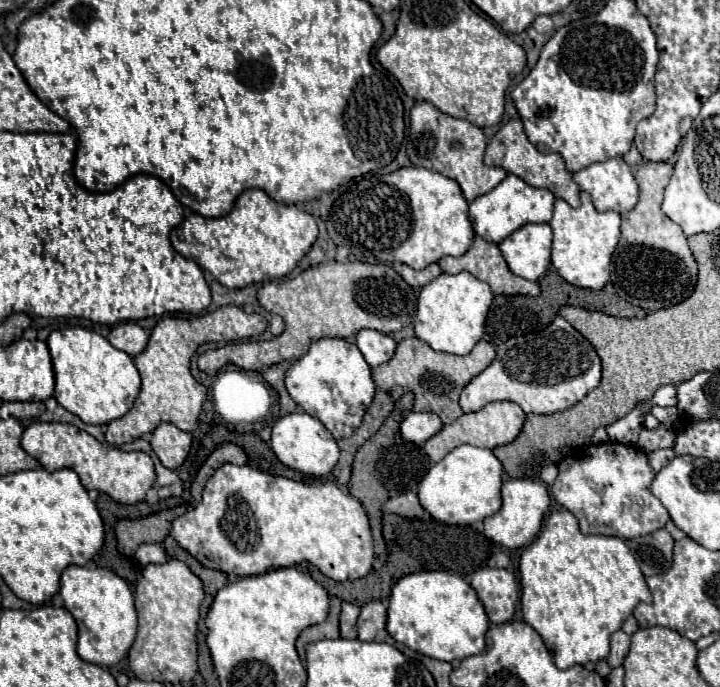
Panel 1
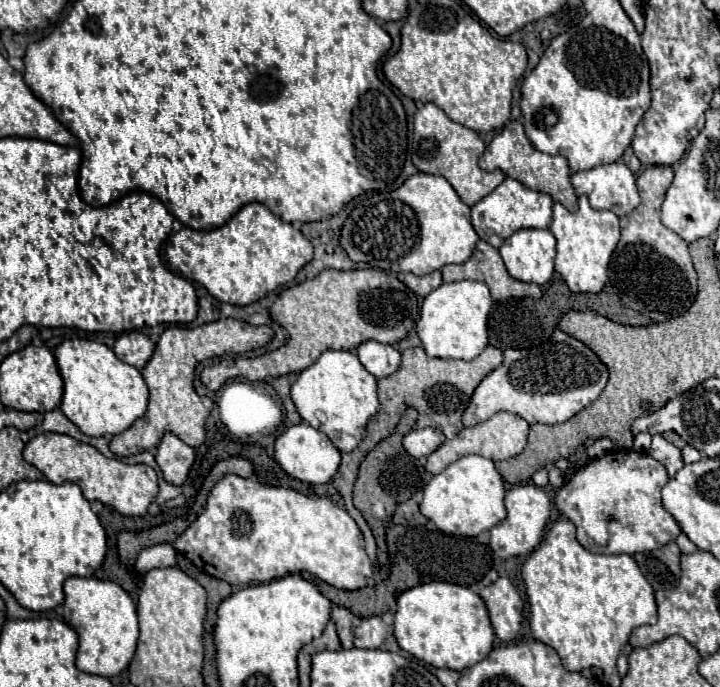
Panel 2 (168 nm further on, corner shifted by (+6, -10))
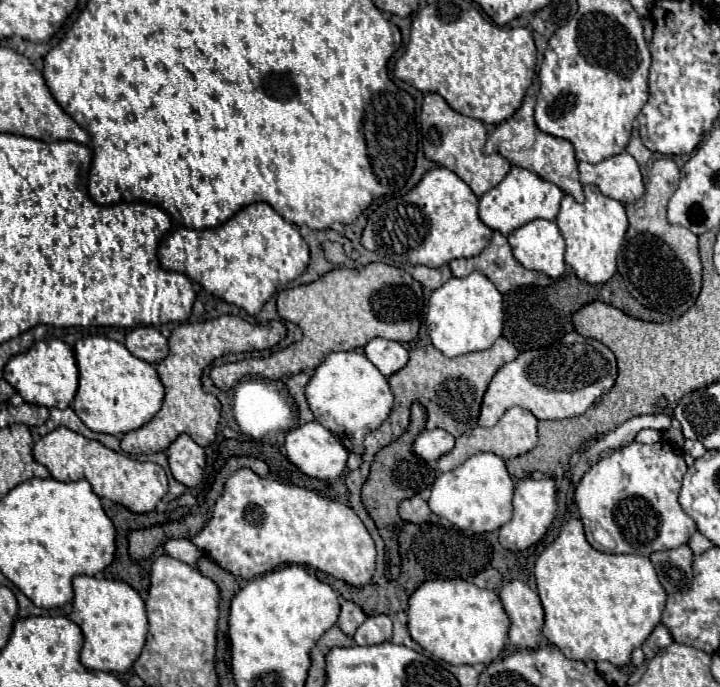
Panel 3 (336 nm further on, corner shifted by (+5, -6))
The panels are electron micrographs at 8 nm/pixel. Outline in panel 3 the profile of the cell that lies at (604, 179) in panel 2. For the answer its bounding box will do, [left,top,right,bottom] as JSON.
[579,152,643,204]

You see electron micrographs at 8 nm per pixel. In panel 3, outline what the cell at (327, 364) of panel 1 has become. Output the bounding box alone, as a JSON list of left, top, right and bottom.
[305,350,393,454]

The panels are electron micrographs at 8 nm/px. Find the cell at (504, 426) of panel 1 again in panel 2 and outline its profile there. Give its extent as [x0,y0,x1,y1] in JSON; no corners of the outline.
[426,412,530,474]

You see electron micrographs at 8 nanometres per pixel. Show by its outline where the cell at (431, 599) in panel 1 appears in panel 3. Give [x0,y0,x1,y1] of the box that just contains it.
[407,580,509,664]

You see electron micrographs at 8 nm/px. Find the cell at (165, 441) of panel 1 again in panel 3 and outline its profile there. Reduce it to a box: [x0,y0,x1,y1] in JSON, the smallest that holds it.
[167,434,205,486]

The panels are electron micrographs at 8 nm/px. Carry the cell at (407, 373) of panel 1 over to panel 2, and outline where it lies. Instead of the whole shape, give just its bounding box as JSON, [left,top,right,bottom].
[334,346,502,562]

